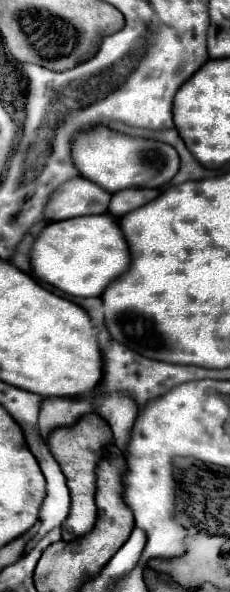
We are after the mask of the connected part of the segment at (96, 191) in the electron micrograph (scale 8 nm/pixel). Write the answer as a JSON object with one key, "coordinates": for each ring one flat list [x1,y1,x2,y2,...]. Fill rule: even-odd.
{"coordinates":[[77,178,65,182,51,194,45,208,45,218,49,222,55,222,87,214,105,214,109,202,109,192,105,192,103,188,85,178]]}

